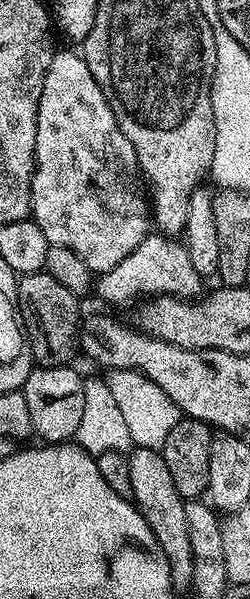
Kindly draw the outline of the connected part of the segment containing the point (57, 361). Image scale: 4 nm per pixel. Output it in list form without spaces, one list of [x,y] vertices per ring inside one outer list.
[[[46,272],[24,274],[16,284],[16,302],[24,334],[31,349],[32,362],[41,367],[62,367],[75,353],[78,325],[81,321],[80,300]]]

